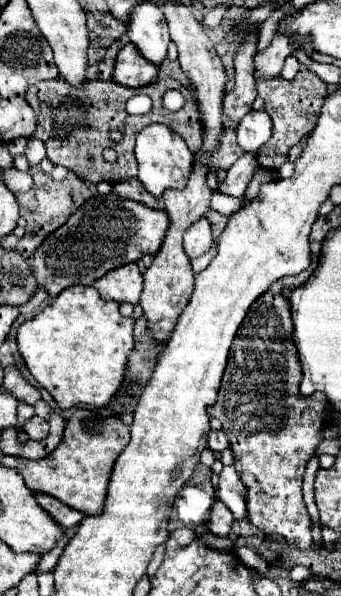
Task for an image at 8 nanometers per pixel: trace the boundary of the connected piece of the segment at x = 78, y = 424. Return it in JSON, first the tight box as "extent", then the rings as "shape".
{"extent":[17,409,129,515],"shape":[[[77,409],[65,425],[59,447],[39,461],[19,463],[17,469],[33,493],[45,493],[83,515],[99,515],[105,503],[105,487],[117,455],[129,443],[129,427],[115,417],[99,417],[87,409]]]}

